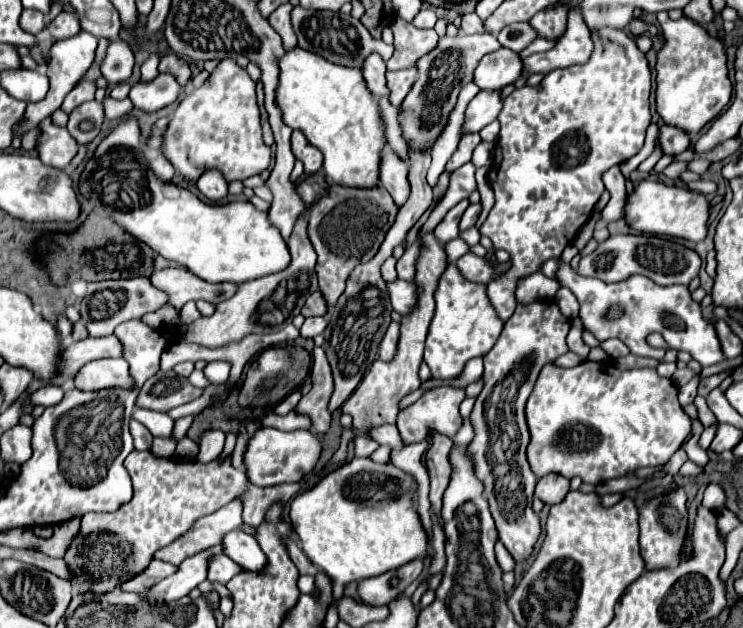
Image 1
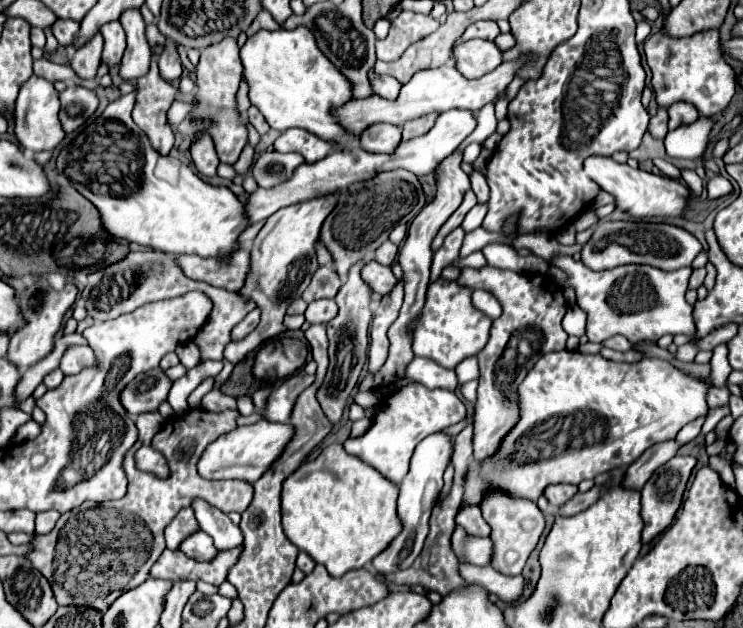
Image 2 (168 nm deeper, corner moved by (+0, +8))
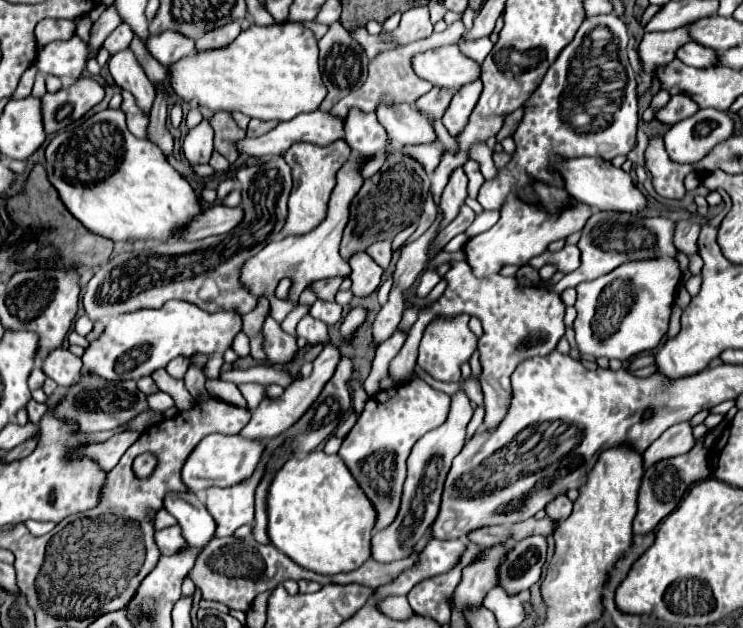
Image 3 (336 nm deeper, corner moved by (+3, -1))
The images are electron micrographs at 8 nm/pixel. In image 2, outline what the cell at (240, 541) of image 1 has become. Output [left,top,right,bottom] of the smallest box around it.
[190,498,244,550]

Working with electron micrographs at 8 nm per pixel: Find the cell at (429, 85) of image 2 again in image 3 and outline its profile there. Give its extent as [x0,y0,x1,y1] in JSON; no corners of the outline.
[239,111,343,157]

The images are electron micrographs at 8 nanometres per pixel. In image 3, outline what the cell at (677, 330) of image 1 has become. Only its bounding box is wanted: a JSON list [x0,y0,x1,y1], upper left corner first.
[575,259,679,361]

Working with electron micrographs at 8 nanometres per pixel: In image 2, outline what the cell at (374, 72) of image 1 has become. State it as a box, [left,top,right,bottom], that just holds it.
[370,72,402,100]

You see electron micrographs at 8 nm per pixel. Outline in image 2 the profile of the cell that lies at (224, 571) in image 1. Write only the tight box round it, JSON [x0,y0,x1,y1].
[178,530,218,560]

